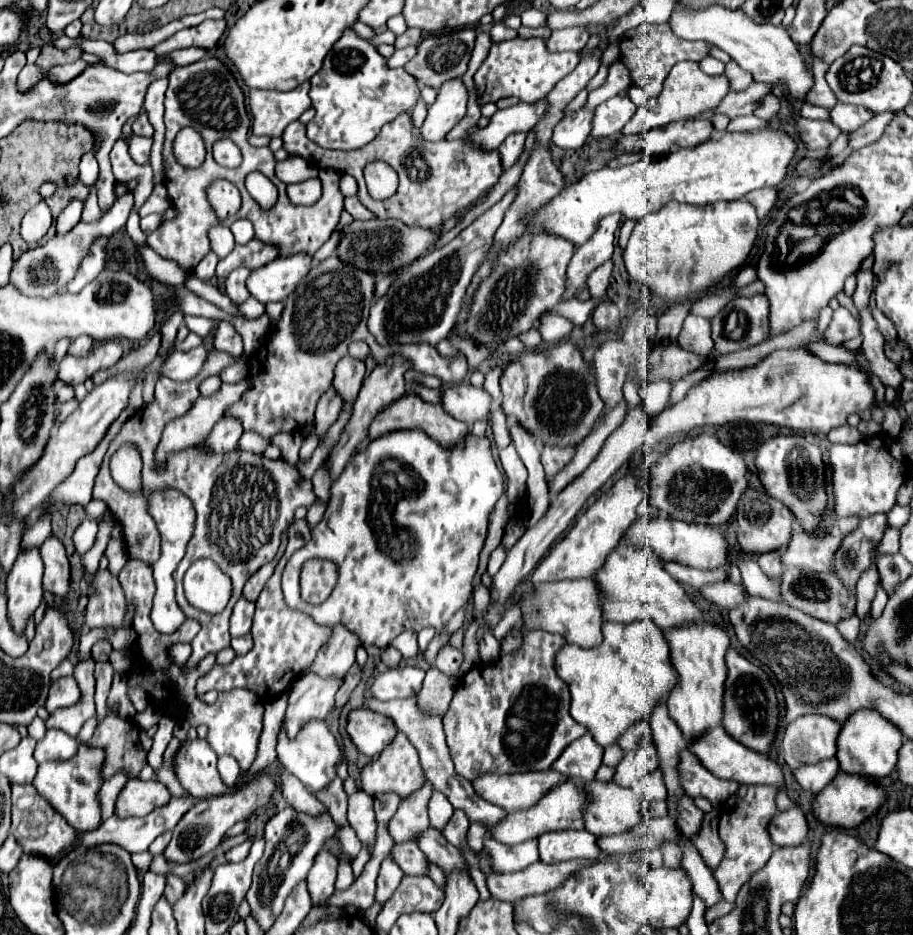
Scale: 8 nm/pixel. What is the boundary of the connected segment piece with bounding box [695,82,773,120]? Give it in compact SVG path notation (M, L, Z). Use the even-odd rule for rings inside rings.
M755 82L747 90L739 90L739 92L731 90L715 110L701 112L699 116L695 116L695 120L711 120L715 114L725 114L729 116L729 120L735 120L739 116L749 116L757 110L765 94L771 94L771 88L773 88L771 84Z

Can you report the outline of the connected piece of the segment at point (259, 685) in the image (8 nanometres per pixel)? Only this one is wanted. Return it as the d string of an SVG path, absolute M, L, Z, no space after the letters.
M305 518L295 520L289 526L287 550L283 558L279 560L275 574L269 578L269 582L265 584L257 600L257 610L255 610L253 628L251 628L255 646L245 656L237 656L229 664L213 664L213 668L197 680L197 694L205 694L209 690L221 692L221 690L233 690L233 688L249 688L261 700L283 694L299 678L303 668L307 668L315 660L315 654L319 652L323 640L329 640L329 628L321 628L311 616L289 608L283 600L281 572L289 556L295 552L295 548L301 548L303 542L309 542L309 524Z

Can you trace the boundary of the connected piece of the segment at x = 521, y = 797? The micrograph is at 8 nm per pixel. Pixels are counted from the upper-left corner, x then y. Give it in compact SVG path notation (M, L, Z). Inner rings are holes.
M545 770L517 776L481 776L481 780L473 782L473 788L487 802L507 812L519 812L535 806L551 788L565 780L569 778L555 770Z

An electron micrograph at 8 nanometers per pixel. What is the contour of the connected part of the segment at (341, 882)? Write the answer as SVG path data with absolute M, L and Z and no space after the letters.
M339 860L339 874L337 874L335 888L337 890L347 890L353 882L355 882L355 876L353 876L353 870L351 870L351 862L349 860Z

